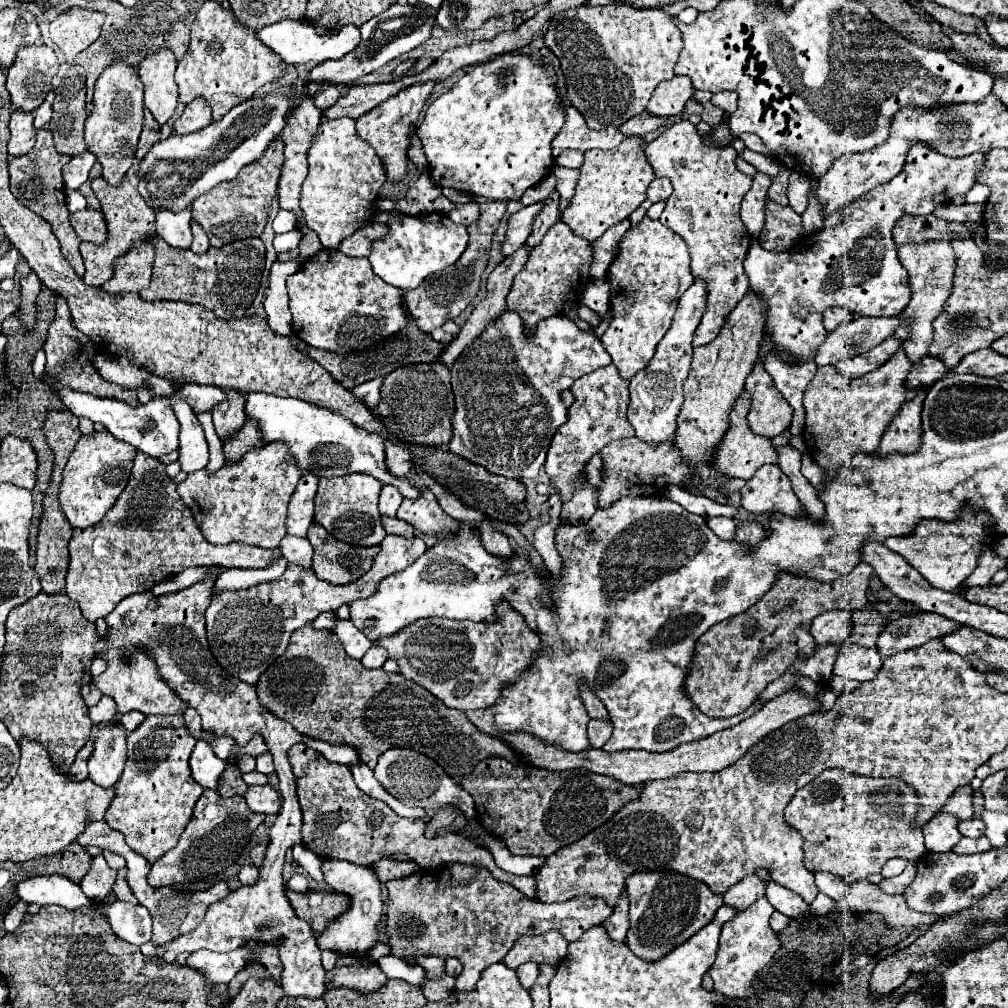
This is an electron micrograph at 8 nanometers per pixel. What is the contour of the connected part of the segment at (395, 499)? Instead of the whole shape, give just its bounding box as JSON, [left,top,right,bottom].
[379,486,403,516]

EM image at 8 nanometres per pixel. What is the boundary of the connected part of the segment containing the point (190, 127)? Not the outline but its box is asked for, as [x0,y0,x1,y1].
[171,98,212,134]

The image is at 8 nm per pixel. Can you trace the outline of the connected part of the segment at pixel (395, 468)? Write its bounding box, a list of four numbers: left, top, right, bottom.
[385,442,411,478]

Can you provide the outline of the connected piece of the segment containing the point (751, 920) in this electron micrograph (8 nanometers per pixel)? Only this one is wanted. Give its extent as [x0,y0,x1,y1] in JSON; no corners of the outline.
[709,896,779,998]

